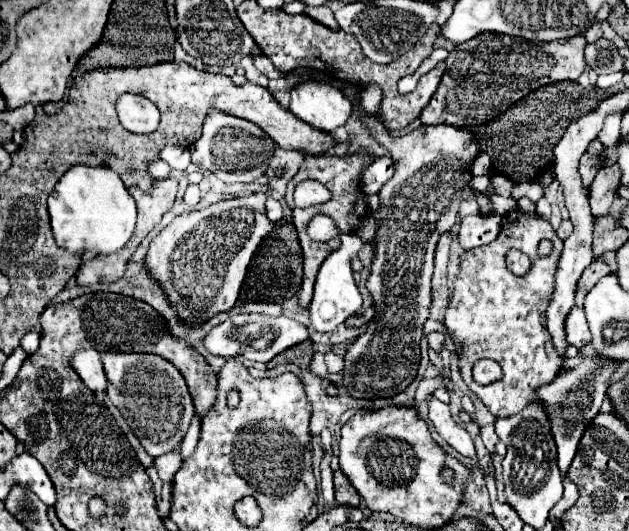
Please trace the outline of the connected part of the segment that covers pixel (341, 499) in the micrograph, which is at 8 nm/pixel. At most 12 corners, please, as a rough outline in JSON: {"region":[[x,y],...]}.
{"region":[[340,469],[334,471],[338,505],[360,505],[360,495]]}

